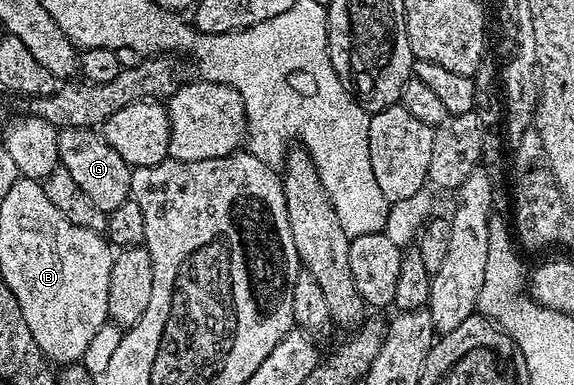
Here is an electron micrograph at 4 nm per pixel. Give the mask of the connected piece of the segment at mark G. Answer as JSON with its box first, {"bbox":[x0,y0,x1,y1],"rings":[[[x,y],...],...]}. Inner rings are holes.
{"bbox":[59,127,132,214],"rings":[[[64,127],[59,130],[59,164],[70,173],[71,178],[87,194],[87,198],[102,212],[109,214],[122,207],[130,199],[132,192],[132,169],[104,142],[103,136],[92,129],[74,129]]]}

